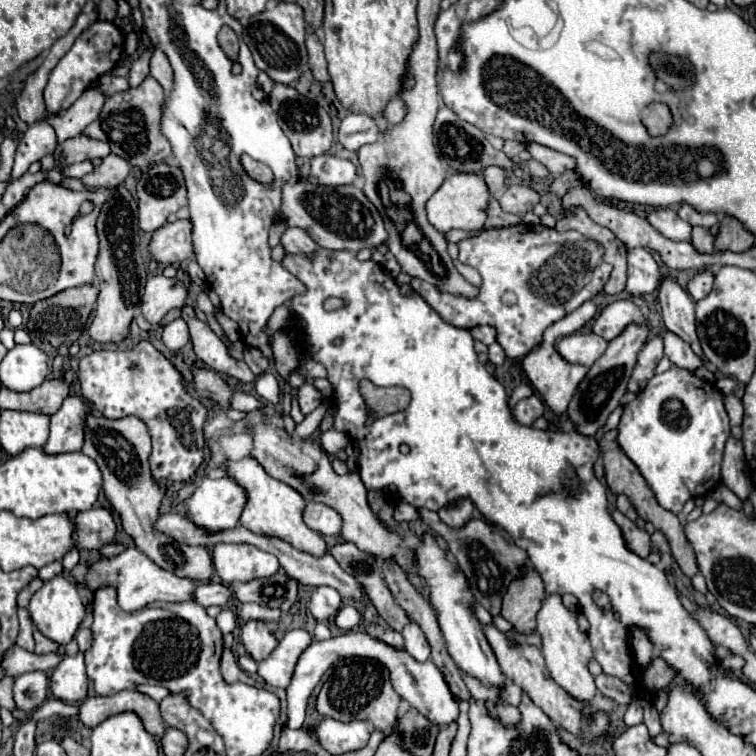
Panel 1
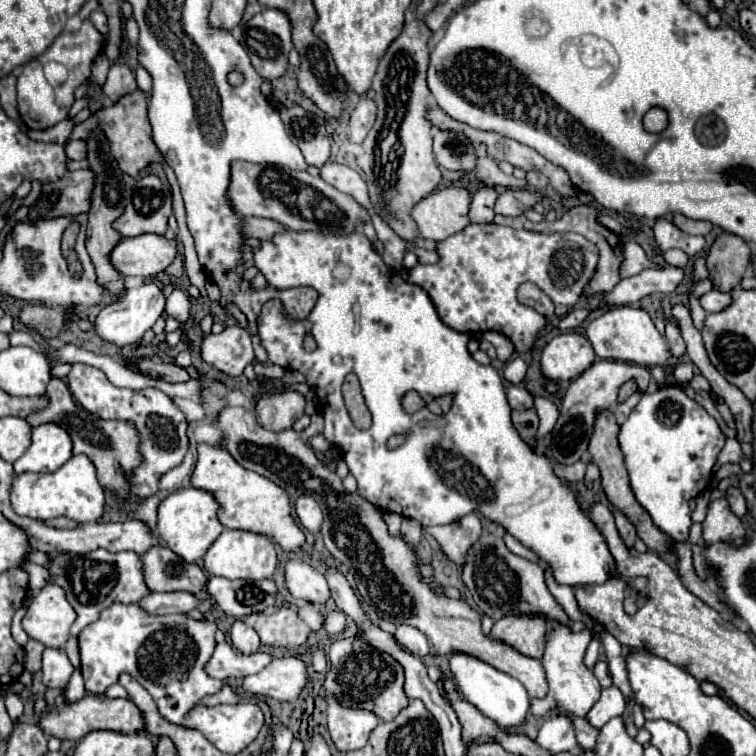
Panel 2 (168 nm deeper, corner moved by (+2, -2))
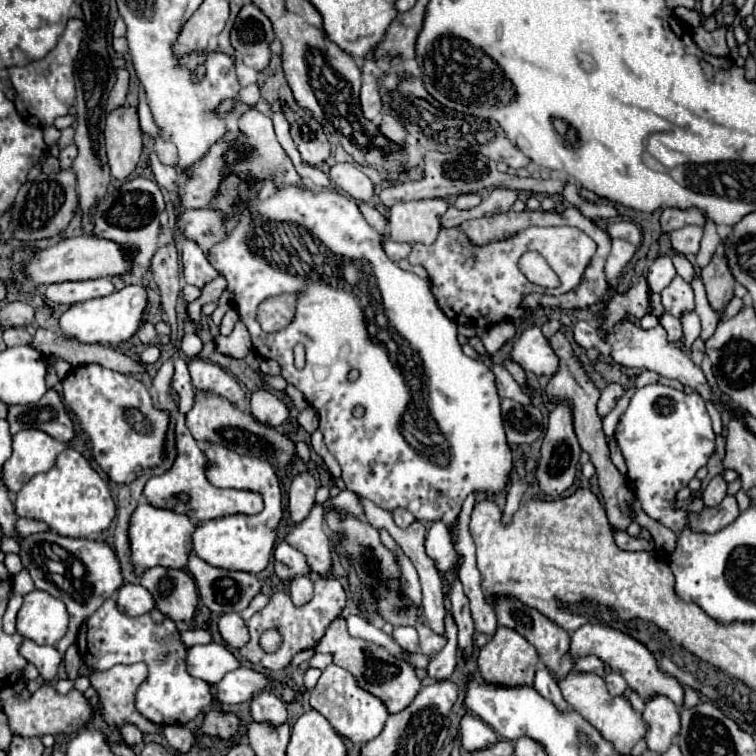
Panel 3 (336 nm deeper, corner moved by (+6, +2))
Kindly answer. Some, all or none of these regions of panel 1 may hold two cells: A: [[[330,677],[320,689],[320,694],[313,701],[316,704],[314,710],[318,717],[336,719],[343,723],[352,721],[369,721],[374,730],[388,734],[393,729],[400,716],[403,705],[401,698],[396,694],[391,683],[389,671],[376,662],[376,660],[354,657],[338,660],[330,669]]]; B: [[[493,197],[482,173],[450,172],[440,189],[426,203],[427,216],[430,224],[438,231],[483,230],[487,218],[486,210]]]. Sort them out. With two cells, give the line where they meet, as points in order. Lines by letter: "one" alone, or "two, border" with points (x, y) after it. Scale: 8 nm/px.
A: one
B: one

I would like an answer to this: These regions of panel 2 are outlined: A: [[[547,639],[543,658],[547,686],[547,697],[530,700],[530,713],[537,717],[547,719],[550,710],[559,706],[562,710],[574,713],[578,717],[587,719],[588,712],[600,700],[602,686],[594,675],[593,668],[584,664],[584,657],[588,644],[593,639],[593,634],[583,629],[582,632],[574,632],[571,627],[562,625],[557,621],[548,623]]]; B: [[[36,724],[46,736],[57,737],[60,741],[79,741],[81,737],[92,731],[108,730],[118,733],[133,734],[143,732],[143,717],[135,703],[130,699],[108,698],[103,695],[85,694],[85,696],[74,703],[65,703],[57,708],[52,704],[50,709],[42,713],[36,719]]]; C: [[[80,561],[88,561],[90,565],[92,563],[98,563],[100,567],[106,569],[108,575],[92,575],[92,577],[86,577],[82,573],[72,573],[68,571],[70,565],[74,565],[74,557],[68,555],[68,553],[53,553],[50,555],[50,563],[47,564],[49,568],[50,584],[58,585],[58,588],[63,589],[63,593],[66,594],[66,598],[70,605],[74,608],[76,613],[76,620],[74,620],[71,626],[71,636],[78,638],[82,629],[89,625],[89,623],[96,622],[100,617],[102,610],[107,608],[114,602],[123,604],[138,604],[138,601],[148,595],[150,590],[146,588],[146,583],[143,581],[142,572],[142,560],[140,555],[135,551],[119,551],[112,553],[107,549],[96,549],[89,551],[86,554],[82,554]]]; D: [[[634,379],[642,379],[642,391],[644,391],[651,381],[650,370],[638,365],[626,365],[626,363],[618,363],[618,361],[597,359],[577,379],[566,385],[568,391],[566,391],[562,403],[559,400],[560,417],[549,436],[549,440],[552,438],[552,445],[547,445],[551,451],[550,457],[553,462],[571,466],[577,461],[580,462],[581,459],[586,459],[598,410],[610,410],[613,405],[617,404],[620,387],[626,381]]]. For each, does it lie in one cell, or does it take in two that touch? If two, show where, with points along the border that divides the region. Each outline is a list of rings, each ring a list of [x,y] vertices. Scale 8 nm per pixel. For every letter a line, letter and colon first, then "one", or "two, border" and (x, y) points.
A: one
B: one
C: one
D: one

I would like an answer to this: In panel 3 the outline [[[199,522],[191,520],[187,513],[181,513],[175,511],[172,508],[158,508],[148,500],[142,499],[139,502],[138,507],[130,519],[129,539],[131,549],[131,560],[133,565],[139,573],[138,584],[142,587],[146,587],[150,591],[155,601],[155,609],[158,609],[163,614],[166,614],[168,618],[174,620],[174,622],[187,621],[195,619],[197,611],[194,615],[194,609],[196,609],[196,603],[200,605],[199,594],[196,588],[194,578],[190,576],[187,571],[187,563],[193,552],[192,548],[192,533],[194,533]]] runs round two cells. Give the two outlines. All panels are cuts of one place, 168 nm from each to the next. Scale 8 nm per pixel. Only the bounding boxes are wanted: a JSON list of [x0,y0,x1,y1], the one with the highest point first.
[[129,499,199,572],[138,565,200,622]]

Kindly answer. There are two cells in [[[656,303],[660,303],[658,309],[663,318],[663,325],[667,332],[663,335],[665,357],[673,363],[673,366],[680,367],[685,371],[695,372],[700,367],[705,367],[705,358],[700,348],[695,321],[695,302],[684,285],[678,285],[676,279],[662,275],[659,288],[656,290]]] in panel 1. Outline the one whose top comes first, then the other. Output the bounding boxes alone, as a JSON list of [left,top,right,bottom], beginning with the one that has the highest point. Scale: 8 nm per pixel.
[[656,275,703,356],[663,331,705,372]]

